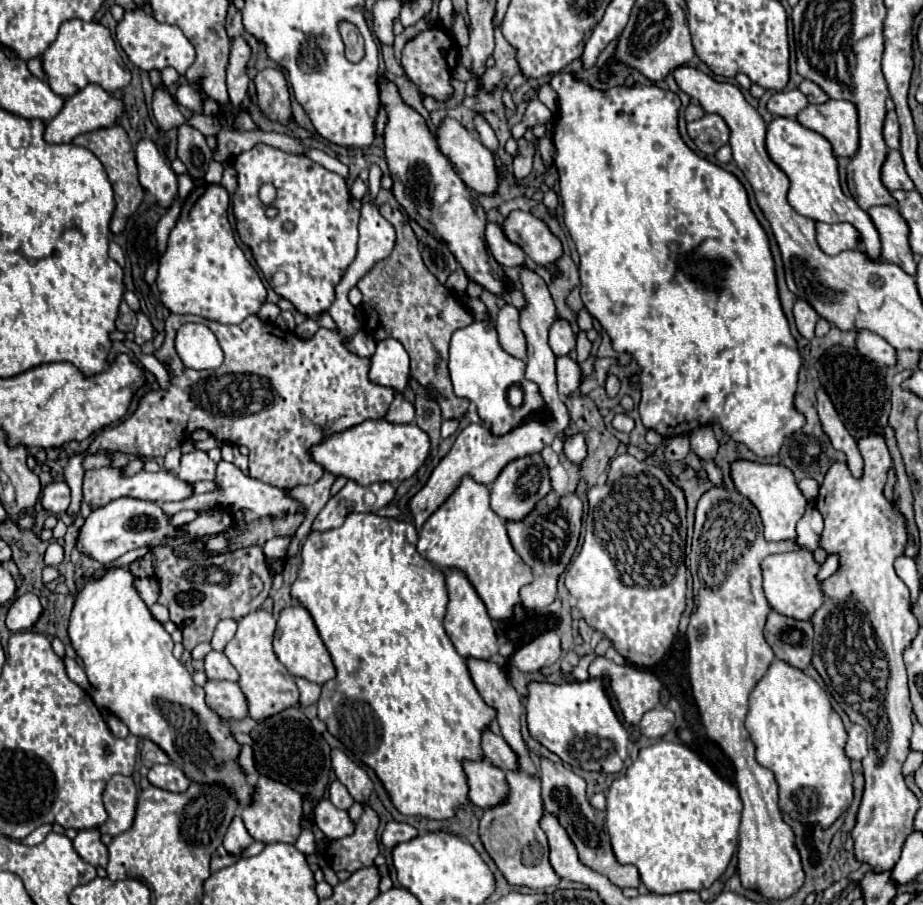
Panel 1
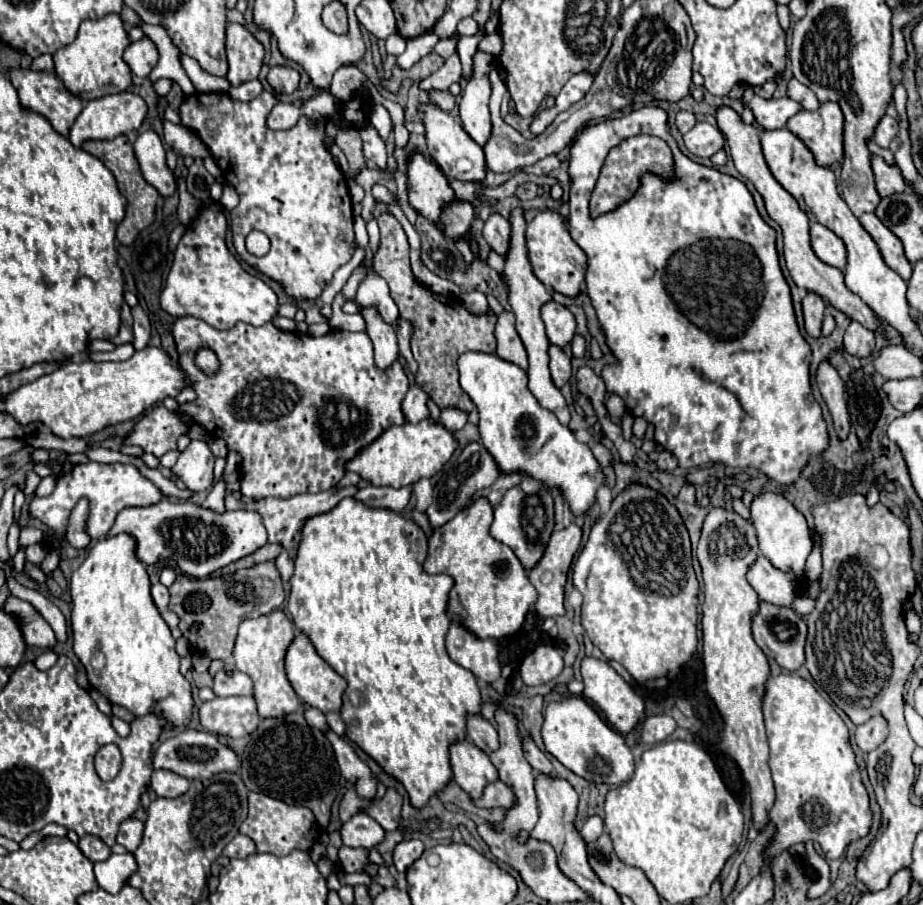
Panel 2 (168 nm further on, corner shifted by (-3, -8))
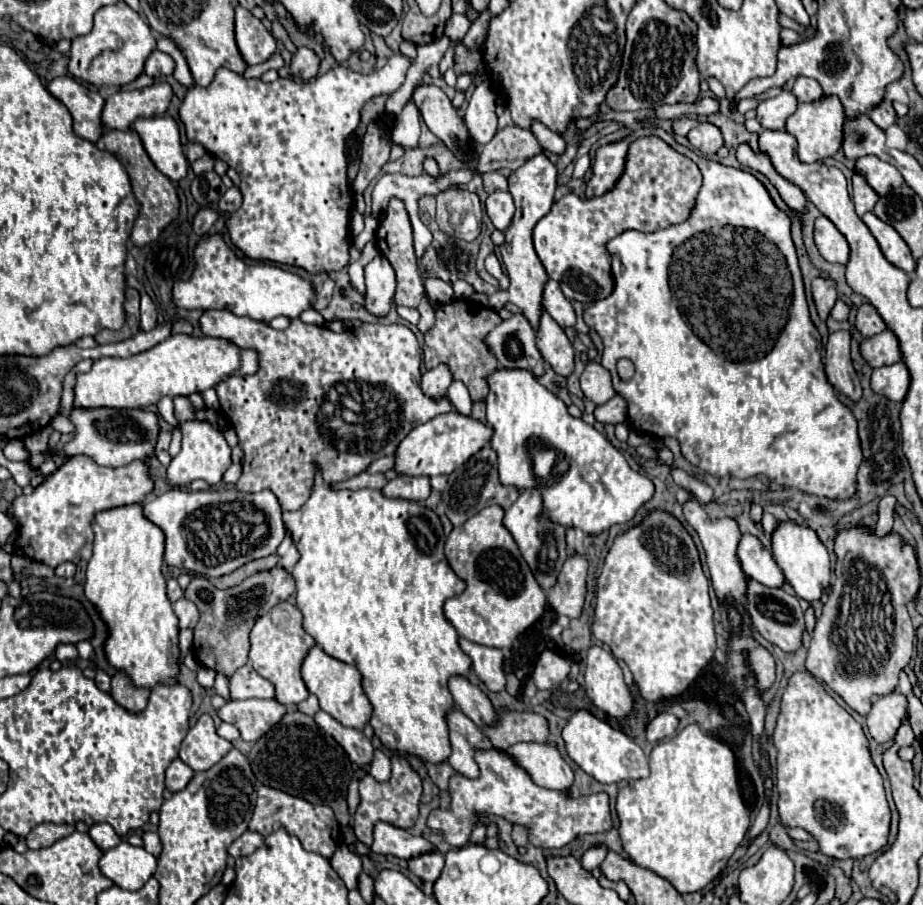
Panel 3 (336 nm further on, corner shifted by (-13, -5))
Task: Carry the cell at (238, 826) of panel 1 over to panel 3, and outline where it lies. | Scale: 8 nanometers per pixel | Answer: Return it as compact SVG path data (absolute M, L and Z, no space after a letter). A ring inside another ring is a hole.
M245 831L237 841L231 843L229 847L229 855L233 857L241 857L241 855L249 855L255 849L259 849L263 845L263 835L253 833L253 831Z

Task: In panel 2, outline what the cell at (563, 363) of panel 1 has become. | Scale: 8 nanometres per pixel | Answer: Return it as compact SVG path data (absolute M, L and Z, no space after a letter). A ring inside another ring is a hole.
M555 344L549 346L549 370L551 370L551 378L553 384L557 388L561 388L563 384L567 384L567 380L571 378L571 360L569 356Z

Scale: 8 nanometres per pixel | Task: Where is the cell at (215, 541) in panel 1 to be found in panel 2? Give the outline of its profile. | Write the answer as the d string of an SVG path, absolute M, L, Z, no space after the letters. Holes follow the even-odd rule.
M163 498L161 502L145 508L125 508L119 512L113 528L109 530L109 536L129 532L137 540L137 558L145 564L157 564L159 560L173 560L181 568L183 574L193 578L207 578L215 570L253 554L263 544L267 544L267 530L263 528L263 518L257 512L249 510L225 510L225 512L213 512L207 508L201 508L193 502L169 502Z

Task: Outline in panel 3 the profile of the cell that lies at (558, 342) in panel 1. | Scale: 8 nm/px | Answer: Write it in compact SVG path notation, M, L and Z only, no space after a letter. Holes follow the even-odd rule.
M551 279L547 281L543 291L543 307L557 321L561 329L575 327L575 311L571 307L571 301L563 295L557 281L551 281Z

